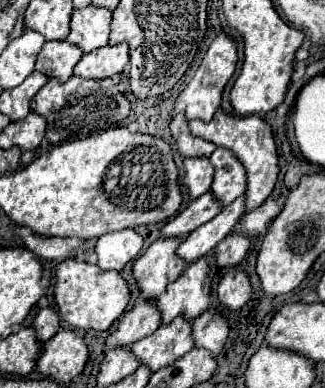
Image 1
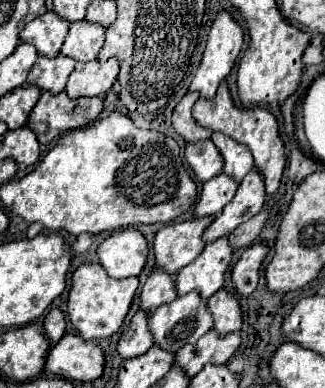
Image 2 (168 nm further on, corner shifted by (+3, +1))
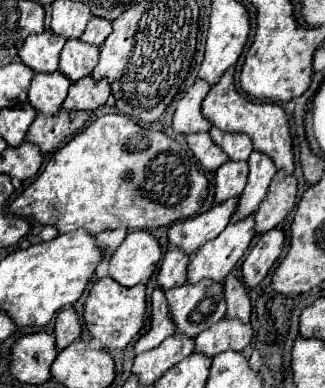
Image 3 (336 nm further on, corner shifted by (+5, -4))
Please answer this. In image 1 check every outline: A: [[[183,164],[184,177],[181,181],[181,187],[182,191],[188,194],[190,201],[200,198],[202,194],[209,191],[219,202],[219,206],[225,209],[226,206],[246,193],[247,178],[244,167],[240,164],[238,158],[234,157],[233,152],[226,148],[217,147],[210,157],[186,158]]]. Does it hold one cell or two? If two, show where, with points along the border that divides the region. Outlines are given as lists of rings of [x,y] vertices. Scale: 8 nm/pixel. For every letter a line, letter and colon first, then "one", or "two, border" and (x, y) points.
A: two, border (209, 157), (208, 159), (213, 169), (209, 191)

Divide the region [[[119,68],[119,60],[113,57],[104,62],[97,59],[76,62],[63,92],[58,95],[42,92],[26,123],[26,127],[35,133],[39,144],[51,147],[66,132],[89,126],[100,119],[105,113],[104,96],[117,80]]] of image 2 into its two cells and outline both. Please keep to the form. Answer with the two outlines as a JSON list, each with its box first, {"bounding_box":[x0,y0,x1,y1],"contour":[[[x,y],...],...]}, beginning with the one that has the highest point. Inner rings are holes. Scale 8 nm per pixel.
[{"bounding_box":[65,57,119,99],"contour":[[[110,57],[107,61],[76,62],[69,75],[65,92],[71,99],[106,96],[117,80],[119,60]]]},{"bounding_box":[26,90,104,147],"contour":[[[65,90],[58,95],[44,91],[37,105],[31,110],[26,127],[35,133],[39,144],[51,147],[66,132],[89,126],[100,119],[104,113],[104,96],[80,97],[74,100],[69,98]]]}]

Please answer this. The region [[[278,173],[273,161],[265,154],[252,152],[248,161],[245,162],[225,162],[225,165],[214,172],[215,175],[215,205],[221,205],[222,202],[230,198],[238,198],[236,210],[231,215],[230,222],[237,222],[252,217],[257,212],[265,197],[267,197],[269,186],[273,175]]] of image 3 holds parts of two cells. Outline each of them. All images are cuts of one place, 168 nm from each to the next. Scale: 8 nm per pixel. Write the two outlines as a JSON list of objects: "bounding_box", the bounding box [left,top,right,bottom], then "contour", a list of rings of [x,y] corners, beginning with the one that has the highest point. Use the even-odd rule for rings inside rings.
[{"bounding_box":[230,152,278,222],"contour":[[[252,152],[248,159],[249,172],[245,189],[238,196],[236,210],[230,222],[237,222],[252,217],[257,212],[265,197],[273,175],[278,173],[273,161],[265,154]]]},{"bounding_box":[214,161,249,205],"contour":[[[248,161],[245,162],[225,162],[225,165],[214,172],[215,175],[215,205],[230,198],[238,198],[247,183],[249,172]]]}]

